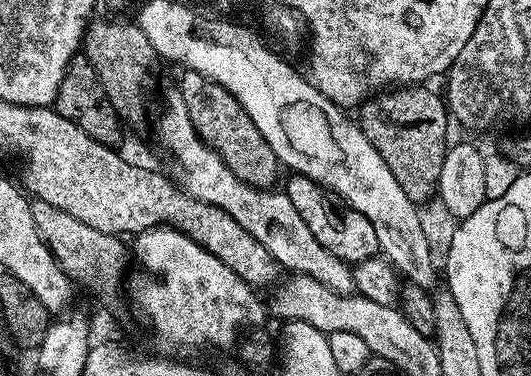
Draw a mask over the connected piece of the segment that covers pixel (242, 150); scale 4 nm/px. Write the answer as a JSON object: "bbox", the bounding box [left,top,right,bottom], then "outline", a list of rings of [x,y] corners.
{"bbox":[180,70,280,189],"outline":[[[183,70],[180,90],[188,105],[188,113],[192,117],[192,125],[198,130],[198,136],[219,155],[230,169],[242,181],[253,187],[270,189],[278,179],[280,164],[276,153],[269,148],[268,141],[253,124],[252,117],[236,99],[220,84],[213,83],[200,73]]]}

